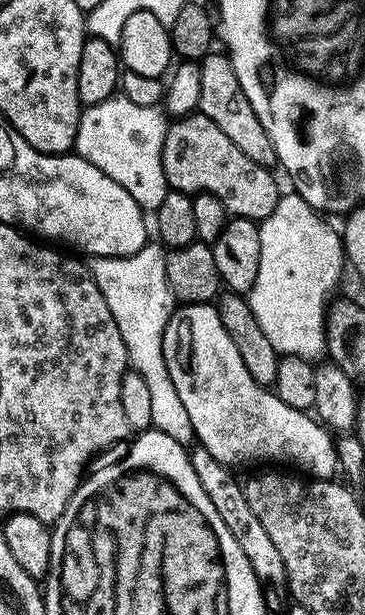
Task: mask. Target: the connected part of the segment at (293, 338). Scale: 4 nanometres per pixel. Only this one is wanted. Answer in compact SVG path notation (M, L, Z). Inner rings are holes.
M288 192L280 197L277 208L273 208L273 212L258 223L261 264L257 268L257 280L246 295L246 300L253 316L257 316L257 324L261 324L261 332L265 332L269 344L273 344L281 356L319 360L327 349L327 307L343 278L345 251L340 231L336 227L334 230L326 220L301 195Z

